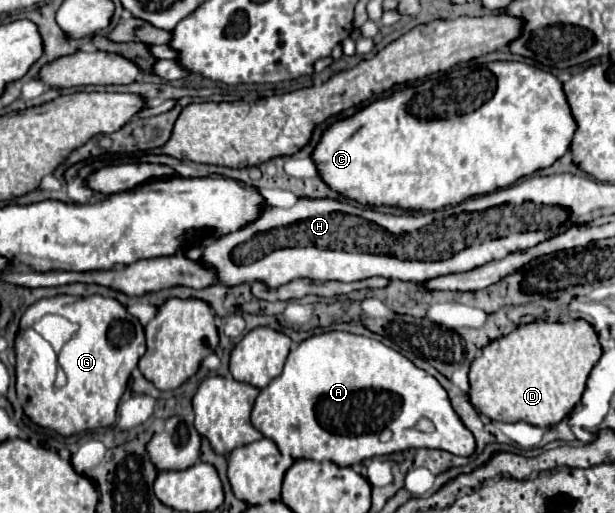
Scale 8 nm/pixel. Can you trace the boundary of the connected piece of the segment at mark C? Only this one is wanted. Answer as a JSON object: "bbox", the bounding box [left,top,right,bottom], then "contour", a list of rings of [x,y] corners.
{"bbox":[310,61,576,211],"contour":[[[492,61],[492,63],[482,63],[482,65],[468,63],[468,65],[456,65],[444,73],[430,75],[428,79],[424,79],[416,85],[404,85],[404,87],[396,89],[390,97],[376,99],[370,105],[358,109],[352,117],[334,121],[328,129],[324,129],[324,133],[320,135],[320,141],[316,143],[310,157],[316,163],[318,177],[332,191],[336,191],[360,205],[368,205],[368,207],[388,205],[388,207],[400,207],[404,211],[436,211],[436,209],[442,209],[448,205],[458,205],[460,201],[466,201],[476,195],[504,189],[504,187],[516,183],[518,179],[532,175],[538,169],[550,167],[556,159],[560,159],[570,149],[574,131],[576,131],[576,121],[572,119],[568,101],[562,91],[562,83],[550,71],[518,61]]]}

